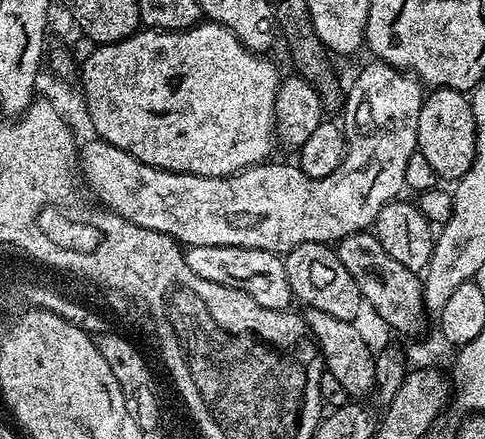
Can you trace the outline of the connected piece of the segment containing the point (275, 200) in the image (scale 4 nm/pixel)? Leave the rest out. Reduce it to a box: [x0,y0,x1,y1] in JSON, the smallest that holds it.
[79,59,422,255]

